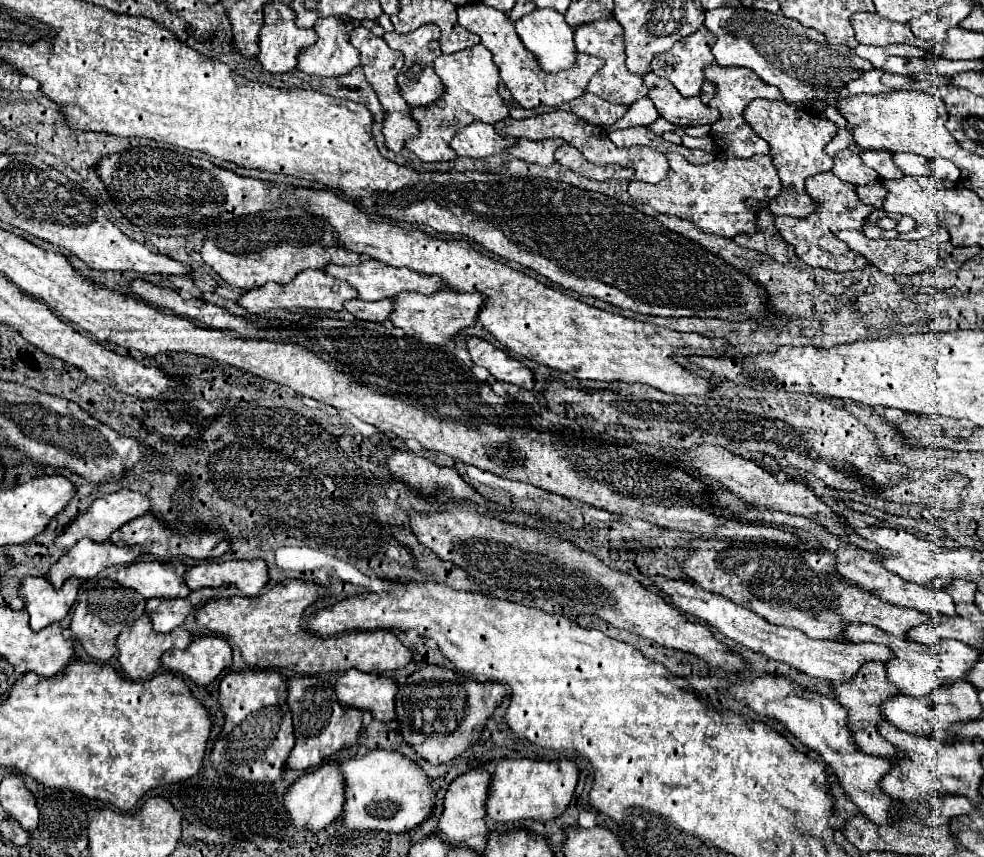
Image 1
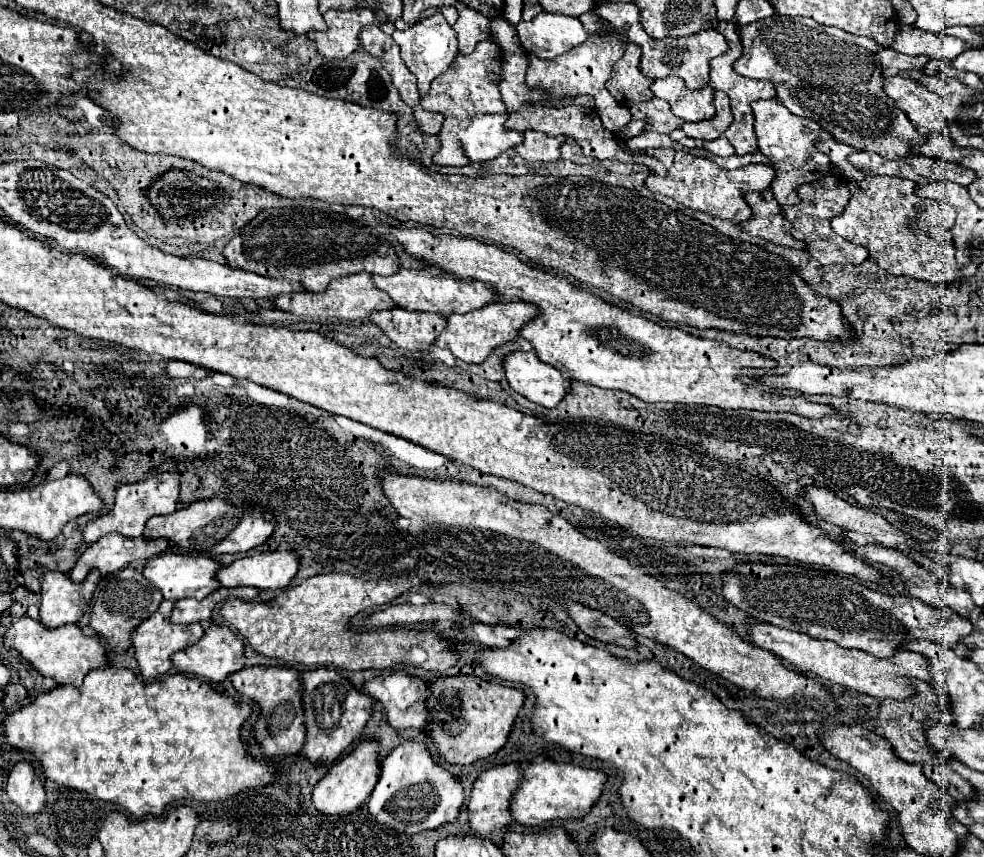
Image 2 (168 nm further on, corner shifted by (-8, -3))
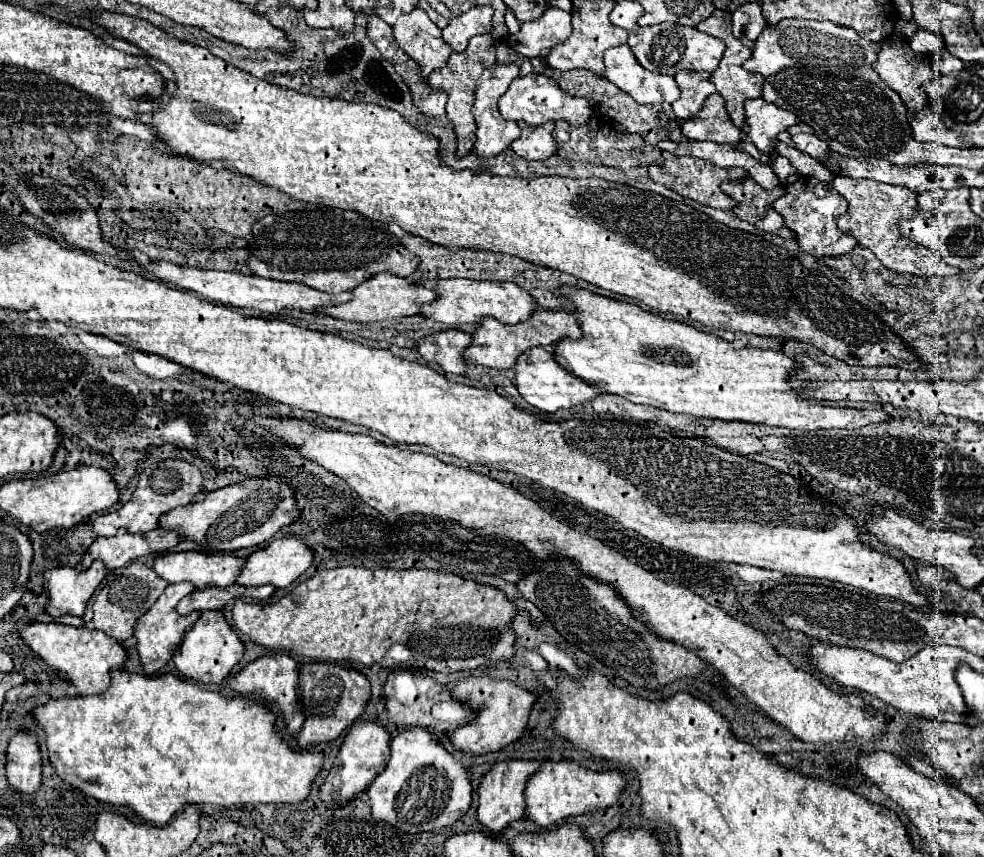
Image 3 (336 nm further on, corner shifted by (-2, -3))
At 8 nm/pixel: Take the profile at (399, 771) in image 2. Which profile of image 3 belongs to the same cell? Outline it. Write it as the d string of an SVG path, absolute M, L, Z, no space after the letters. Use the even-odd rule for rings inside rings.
M408 728L390 742L390 748L392 756L388 766L366 790L374 818L396 828L400 826L404 832L424 832L452 826L468 812L472 802L468 772L428 730Z

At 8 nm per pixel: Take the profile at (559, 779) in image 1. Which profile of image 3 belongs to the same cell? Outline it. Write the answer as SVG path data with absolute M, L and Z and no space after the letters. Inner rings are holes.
M546 760L540 768L528 778L524 796L526 796L526 818L538 826L554 826L564 822L566 818L574 818L578 814L598 812L616 804L618 794L624 790L626 780L618 770L608 772L592 772L574 762L552 762Z

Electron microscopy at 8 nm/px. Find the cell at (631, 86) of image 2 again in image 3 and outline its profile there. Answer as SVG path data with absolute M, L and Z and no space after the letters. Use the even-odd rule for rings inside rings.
M630 46L608 48L604 52L604 66L604 78L632 96L638 104L672 104L678 98L678 86L674 86L674 78L644 70Z

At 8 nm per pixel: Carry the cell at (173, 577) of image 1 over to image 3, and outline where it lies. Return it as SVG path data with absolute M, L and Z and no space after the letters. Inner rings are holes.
M170 552L160 554L154 560L154 572L168 584L192 582L194 588L210 586L230 586L236 582L236 576L244 560L232 554L200 554L200 552Z

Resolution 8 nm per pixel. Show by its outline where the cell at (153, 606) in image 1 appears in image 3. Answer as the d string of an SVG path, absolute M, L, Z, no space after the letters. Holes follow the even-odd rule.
M232 584L228 588L206 588L206 590L194 590L192 594L184 596L178 604L178 614L186 616L190 612L204 612L204 610L222 610L224 604L228 604L232 598L240 598L244 586Z

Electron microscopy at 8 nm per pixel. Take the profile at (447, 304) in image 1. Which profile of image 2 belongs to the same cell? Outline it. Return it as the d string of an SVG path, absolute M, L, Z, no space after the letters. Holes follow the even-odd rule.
M494 302L490 306L484 306L480 310L472 310L468 314L452 314L448 316L448 326L442 330L438 338L440 348L448 348L456 358L468 364L482 364L494 348L506 344L506 342L516 342L520 338L520 326L530 322L538 314L536 306L528 302Z

